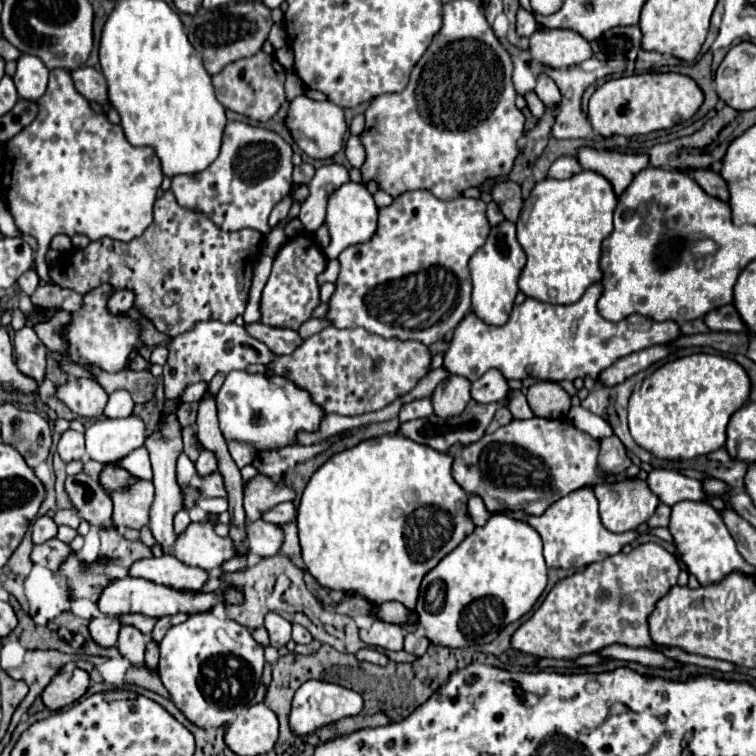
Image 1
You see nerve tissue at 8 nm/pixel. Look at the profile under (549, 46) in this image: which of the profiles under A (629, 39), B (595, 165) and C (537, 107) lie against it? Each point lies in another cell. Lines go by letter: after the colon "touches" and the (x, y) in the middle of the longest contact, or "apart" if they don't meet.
A: touches (590, 48)
B: apart
C: apart

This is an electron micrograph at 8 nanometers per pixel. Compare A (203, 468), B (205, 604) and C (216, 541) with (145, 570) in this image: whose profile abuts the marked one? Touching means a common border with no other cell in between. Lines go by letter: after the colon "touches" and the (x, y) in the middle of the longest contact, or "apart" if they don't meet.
A: apart
B: touches (161, 584)
C: touches (189, 565)

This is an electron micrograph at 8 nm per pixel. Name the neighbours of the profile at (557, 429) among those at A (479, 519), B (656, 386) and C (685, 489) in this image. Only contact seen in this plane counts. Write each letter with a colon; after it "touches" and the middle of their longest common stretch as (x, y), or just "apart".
A: touches (482, 500)
B: apart
C: apart

